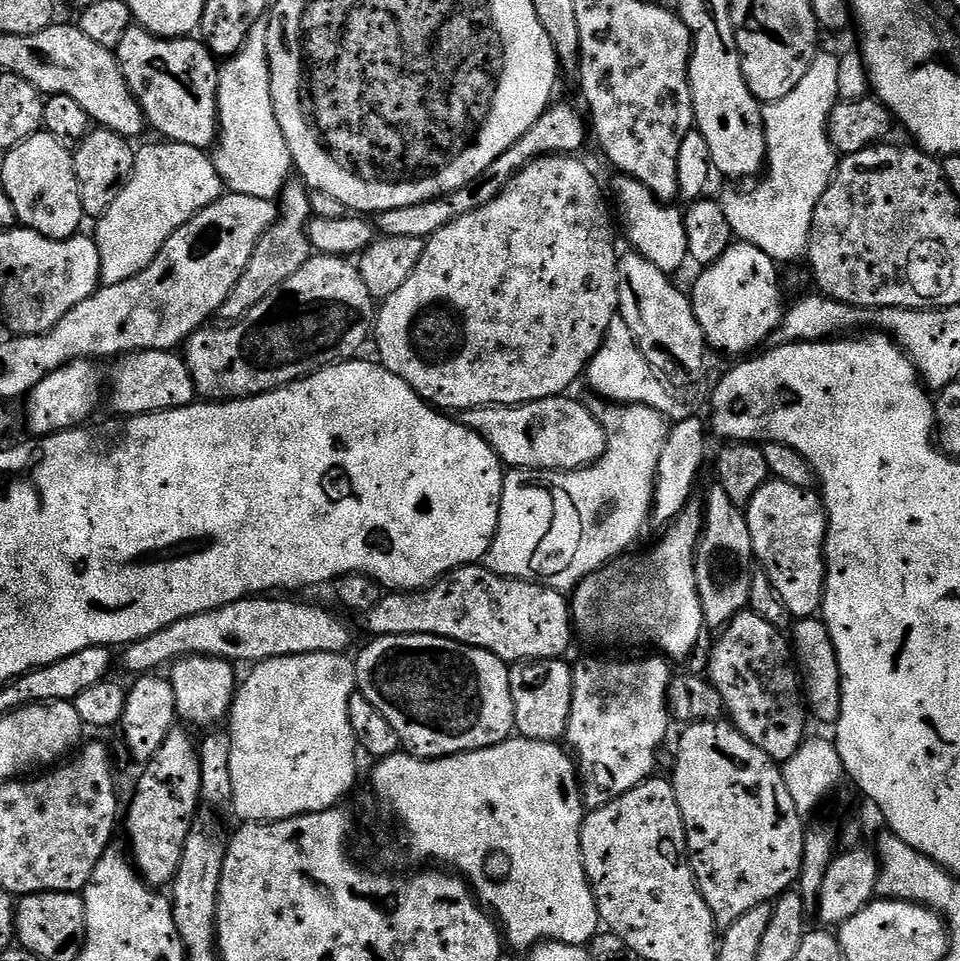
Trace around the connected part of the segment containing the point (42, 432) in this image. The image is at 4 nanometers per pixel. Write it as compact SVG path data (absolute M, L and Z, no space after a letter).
M73 360L71 364L54 370L38 386L34 386L26 397L28 403L28 428L33 437L52 436L56 432L67 432L87 425L88 419L100 404L104 392L104 372L99 363L92 360Z

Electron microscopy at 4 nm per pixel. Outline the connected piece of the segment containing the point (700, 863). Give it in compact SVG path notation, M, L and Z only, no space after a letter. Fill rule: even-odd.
M731 723L690 724L683 731L684 733L680 736L680 749L676 752L676 769L670 773L672 789L678 798L678 810L682 810L684 829L688 839L688 859L692 861L692 872L700 886L700 893L710 906L712 917L716 919L717 925L721 929L726 929L734 922L738 922L738 918L742 918L742 914L746 914L746 910L754 910L754 906L775 901L799 881L802 872L802 858L804 857L805 817L798 810L798 806L794 806L794 798L790 798L790 790L786 790L781 765L770 759L762 750L758 750L758 746L749 742Z

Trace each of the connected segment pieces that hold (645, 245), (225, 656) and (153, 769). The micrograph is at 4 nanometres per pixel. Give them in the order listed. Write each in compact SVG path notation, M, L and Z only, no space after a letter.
M618 174L614 178L612 190L626 220L629 245L663 272L675 275L689 259L689 238L686 236L683 211L657 199L648 187L632 176Z
M249 598L247 600L241 600L239 604L227 604L221 608L215 608L209 612L203 612L202 614L194 614L190 618L182 618L178 622L173 624L167 624L162 630L158 630L154 634L150 634L146 638L141 640L135 640L133 644L127 645L123 649L124 652L119 653L118 664L125 668L128 672L133 672L133 677L139 678L145 674L155 673L160 670L160 667L171 665L177 660L183 660L185 656L218 656L221 660L229 662L237 662L236 660L252 660L251 662L259 662L262 660L269 660L270 658L282 658L283 656L297 656L298 654L318 654L319 652L338 652L341 654L347 653L348 647L352 644L352 632L335 616L332 612L327 612L324 608L315 608L312 604L295 604L292 600L272 600L276 598Z
M184 726L173 728L172 732L166 738L166 742L162 746L162 750L158 750L158 754L154 754L154 758L143 765L140 781L136 784L136 793L132 796L132 805L128 808L128 836L132 839L130 843L130 855L135 863L136 871L143 876L144 881L153 886L168 886L176 876L178 870L178 862L182 862L182 846L186 846L186 834L190 834L190 826L192 820L196 816L196 809L200 807L200 783L202 782L202 770L200 769L200 749L198 747L197 737L192 737L187 732L189 729Z

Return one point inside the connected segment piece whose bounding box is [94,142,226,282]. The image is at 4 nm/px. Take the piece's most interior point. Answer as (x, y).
(172, 183)

